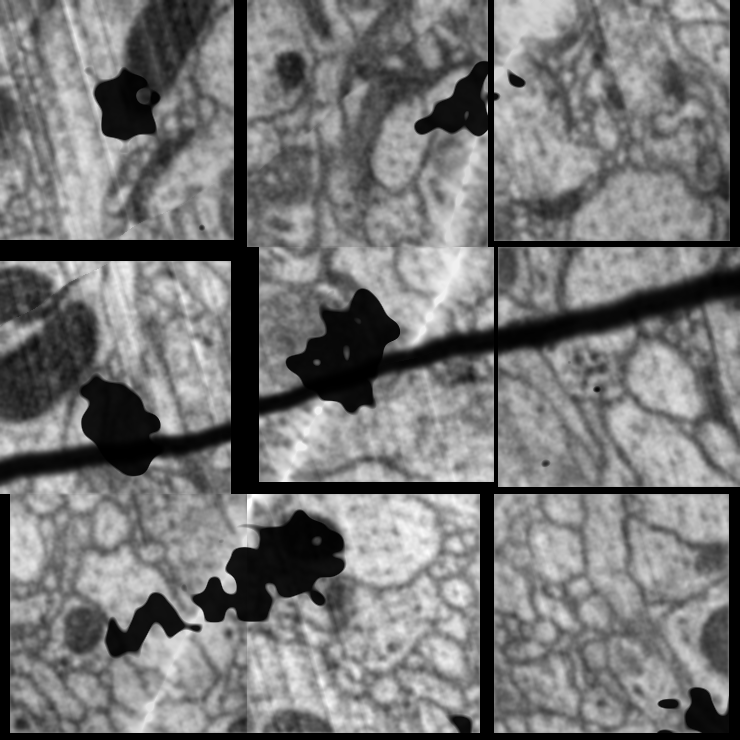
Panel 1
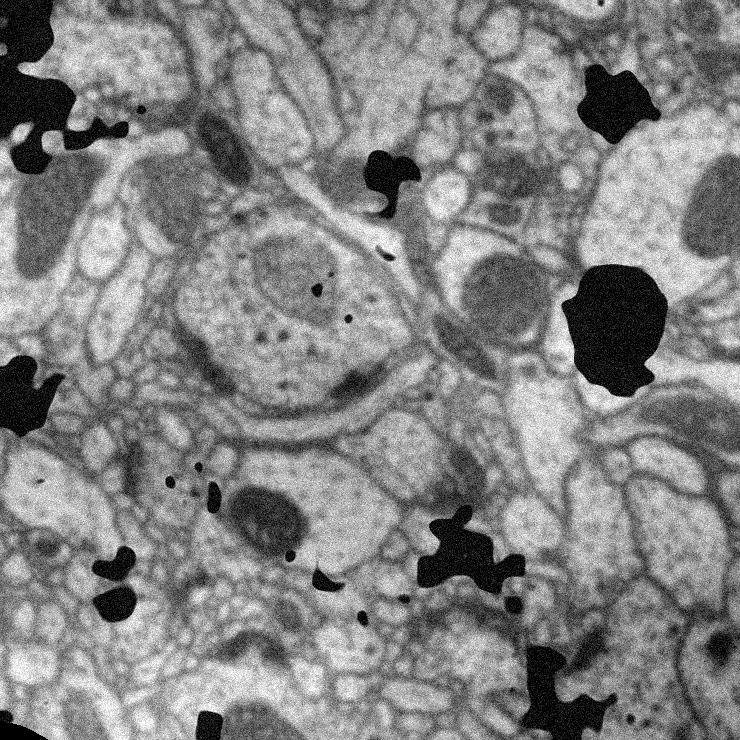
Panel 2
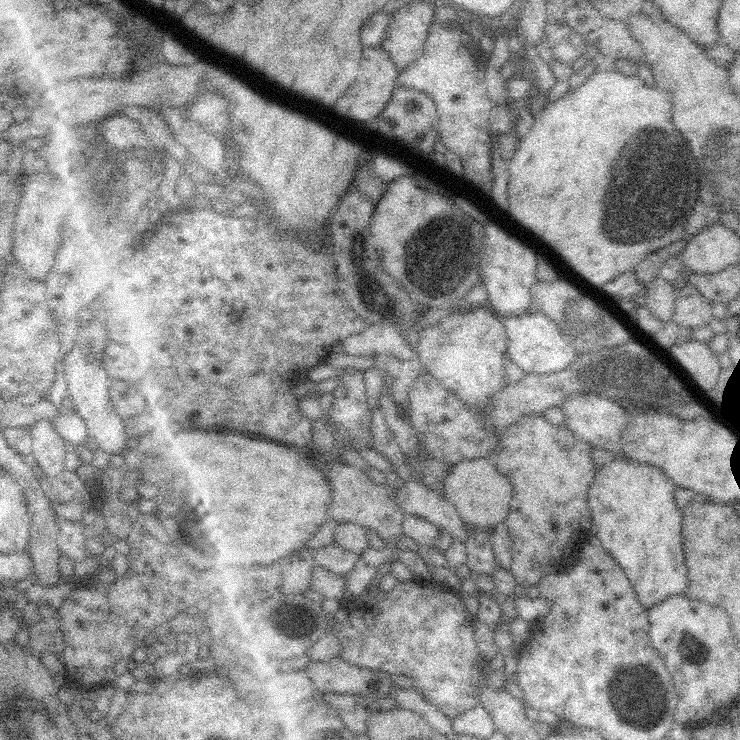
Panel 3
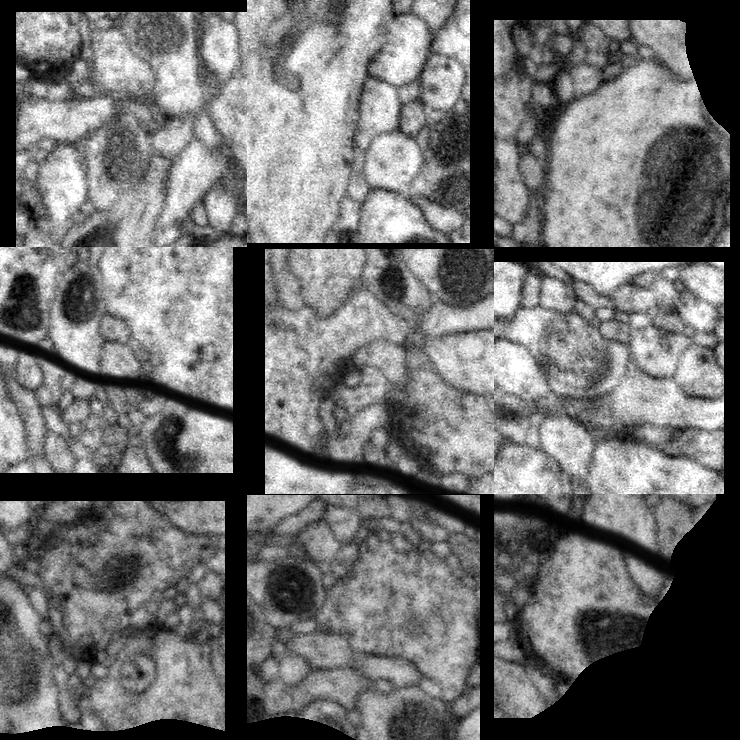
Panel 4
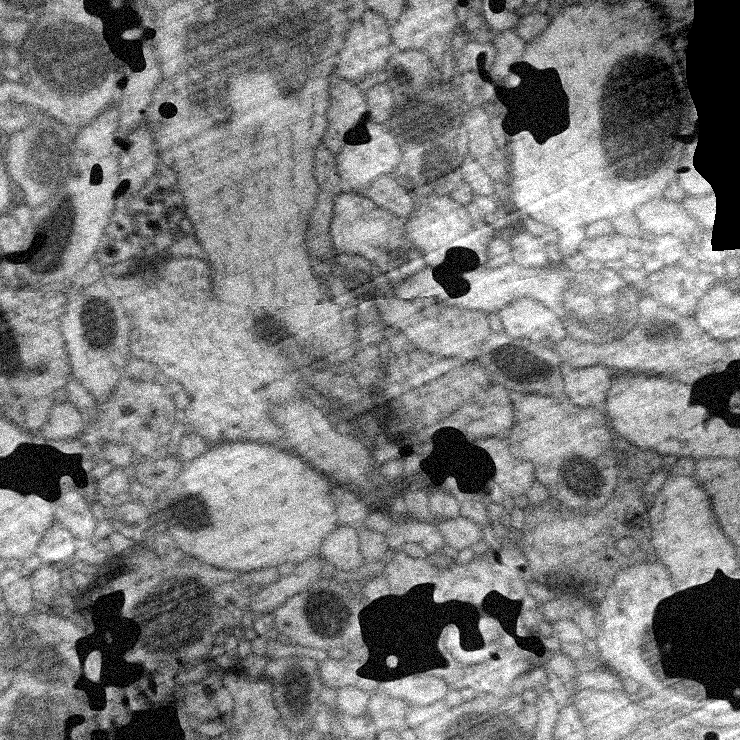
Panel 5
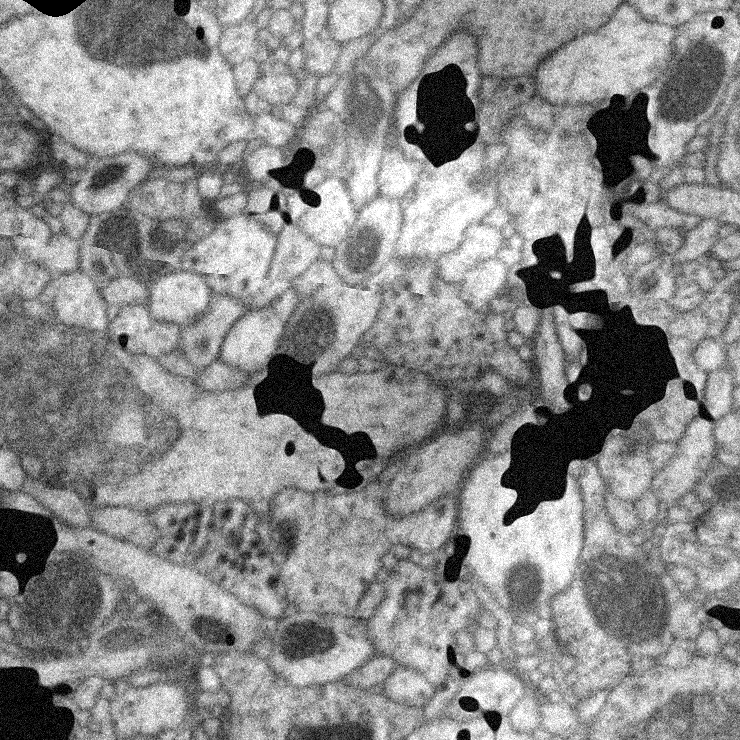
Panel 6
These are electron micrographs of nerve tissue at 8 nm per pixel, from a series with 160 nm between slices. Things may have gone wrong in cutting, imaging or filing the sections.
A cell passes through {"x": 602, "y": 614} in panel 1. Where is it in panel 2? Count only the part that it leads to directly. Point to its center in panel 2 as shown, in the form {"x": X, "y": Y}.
{"x": 541, "y": 600}

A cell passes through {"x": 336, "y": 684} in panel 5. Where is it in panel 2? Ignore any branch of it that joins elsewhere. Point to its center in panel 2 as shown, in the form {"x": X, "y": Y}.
{"x": 407, "y": 695}

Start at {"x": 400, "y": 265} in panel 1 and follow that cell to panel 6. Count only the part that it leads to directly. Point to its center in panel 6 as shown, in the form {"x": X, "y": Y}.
{"x": 180, "y": 297}

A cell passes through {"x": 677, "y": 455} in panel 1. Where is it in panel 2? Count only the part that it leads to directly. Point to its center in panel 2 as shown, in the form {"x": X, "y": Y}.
{"x": 686, "y": 542}

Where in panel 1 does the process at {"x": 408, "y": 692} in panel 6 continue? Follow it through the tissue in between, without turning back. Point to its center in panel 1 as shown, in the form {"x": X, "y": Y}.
{"x": 110, "y": 525}

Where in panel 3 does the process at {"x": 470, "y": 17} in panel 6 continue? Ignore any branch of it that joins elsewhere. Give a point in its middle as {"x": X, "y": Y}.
{"x": 728, "y": 565}

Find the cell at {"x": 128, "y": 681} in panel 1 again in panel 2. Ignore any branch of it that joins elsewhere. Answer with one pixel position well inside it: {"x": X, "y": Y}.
{"x": 82, "y": 577}

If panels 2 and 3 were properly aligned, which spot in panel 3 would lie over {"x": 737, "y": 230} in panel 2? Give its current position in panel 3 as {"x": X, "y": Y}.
{"x": 654, "y": 217}

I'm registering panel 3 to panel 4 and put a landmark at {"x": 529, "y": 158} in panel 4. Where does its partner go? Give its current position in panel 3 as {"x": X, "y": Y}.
{"x": 496, "y": 158}

